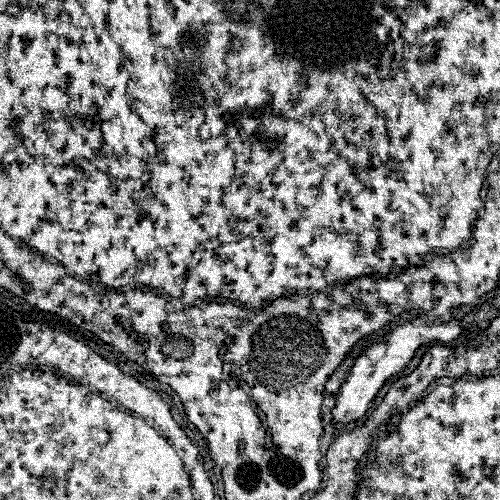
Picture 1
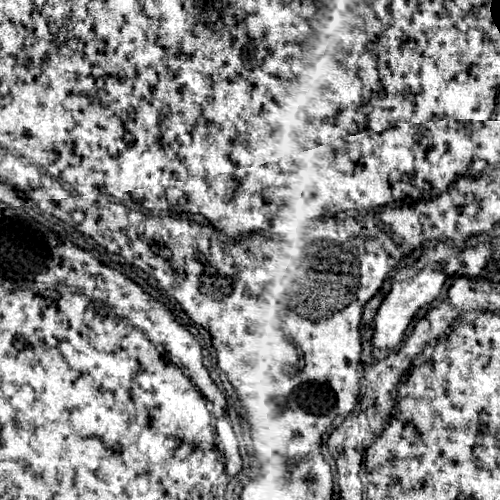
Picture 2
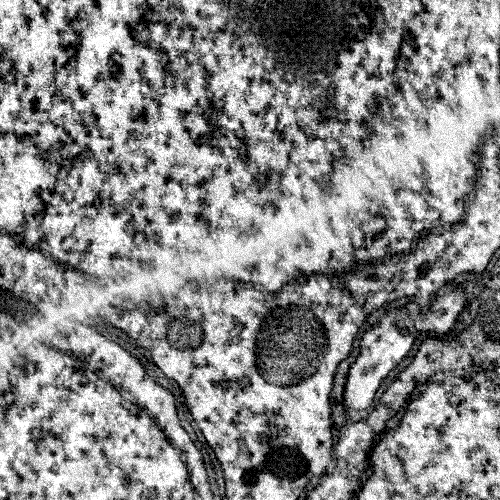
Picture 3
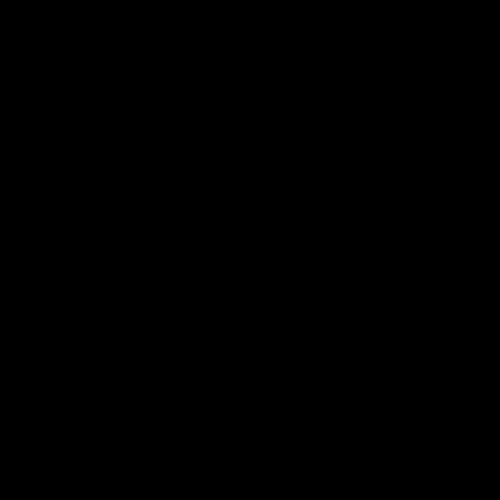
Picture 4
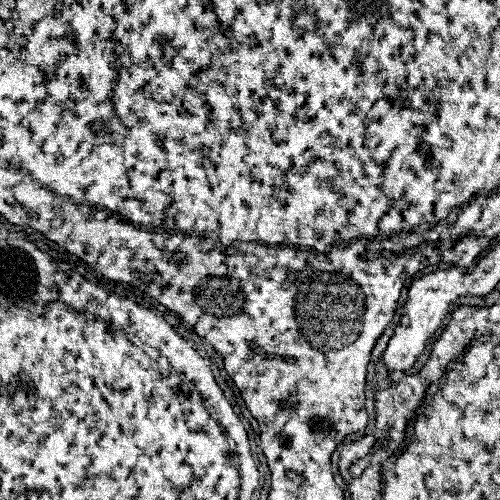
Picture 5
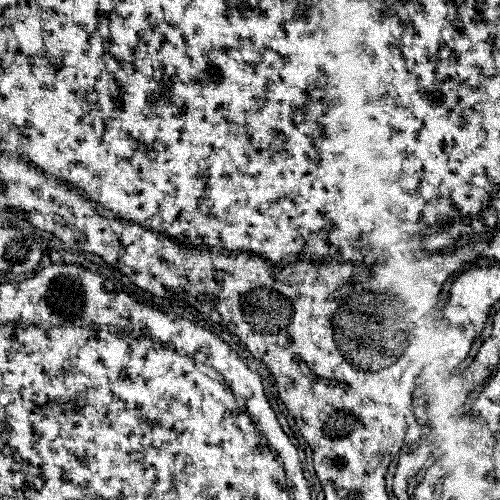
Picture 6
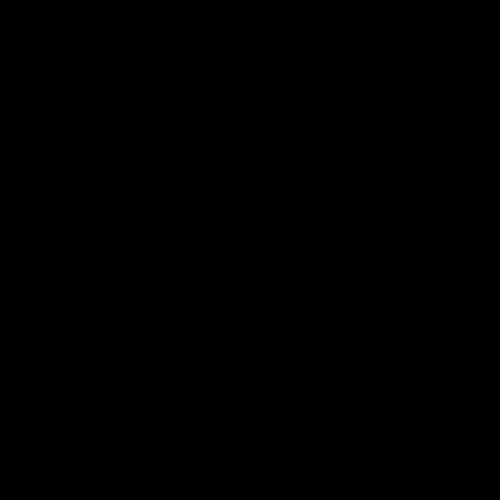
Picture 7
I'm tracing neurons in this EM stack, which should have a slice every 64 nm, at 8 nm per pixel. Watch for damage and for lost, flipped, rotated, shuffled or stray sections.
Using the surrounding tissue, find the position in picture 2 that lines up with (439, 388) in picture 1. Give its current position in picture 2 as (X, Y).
(464, 322)

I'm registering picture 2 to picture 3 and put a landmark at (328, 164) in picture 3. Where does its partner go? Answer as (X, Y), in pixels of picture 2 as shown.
(362, 93)

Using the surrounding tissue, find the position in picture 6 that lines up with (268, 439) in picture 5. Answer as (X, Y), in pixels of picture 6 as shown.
(319, 460)

